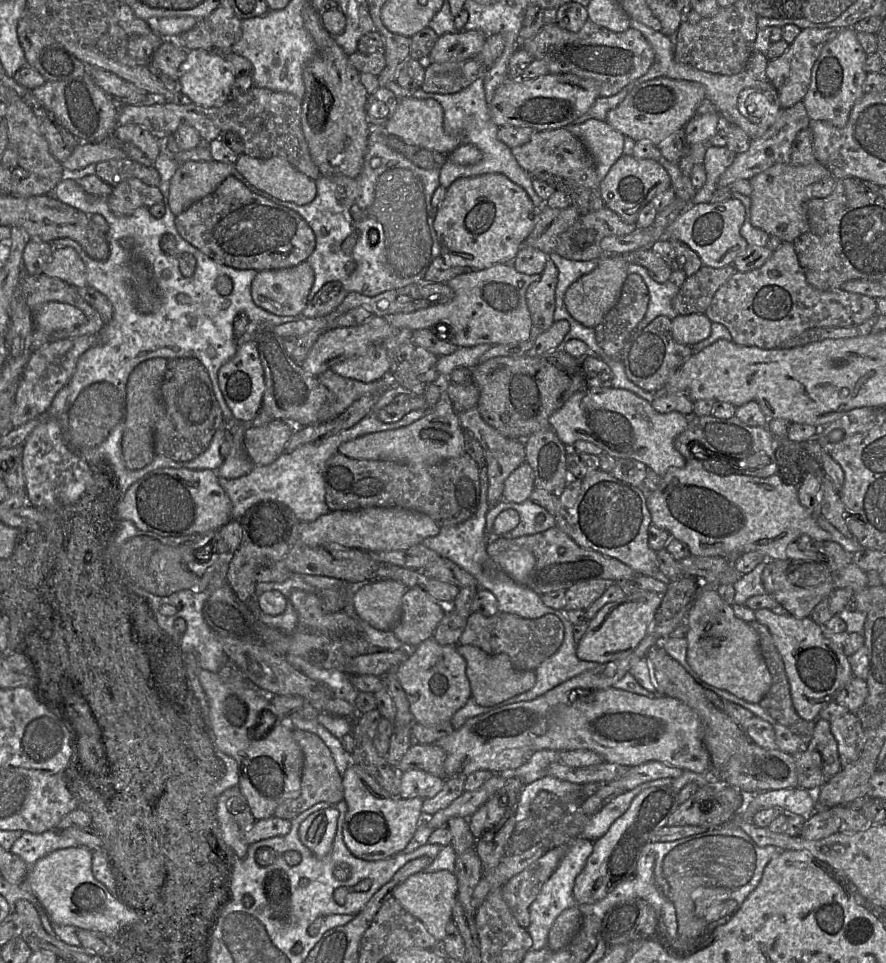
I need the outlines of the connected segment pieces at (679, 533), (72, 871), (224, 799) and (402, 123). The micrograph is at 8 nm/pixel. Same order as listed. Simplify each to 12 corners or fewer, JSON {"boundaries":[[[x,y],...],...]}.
{"boundaries":[[[691,459],[646,501],[691,555],[831,541],[798,486]],[[54,851],[26,888],[50,921],[118,938],[139,922],[92,873]],[[238,785],[218,796],[224,842],[238,858],[256,819]],[[399,100],[384,128],[408,144],[449,155],[445,132],[436,100]]]}

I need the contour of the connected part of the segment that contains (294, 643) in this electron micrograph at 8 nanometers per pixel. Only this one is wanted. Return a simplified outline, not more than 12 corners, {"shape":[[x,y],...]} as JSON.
{"shape":[[228,584],[202,615],[218,636],[382,678],[416,647],[372,645],[356,619],[296,589],[291,634],[258,620]]}

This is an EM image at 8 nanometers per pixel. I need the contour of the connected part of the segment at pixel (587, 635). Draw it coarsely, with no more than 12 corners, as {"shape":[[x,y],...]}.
{"shape":[[662,595],[604,605],[577,642],[580,660],[627,657],[650,631]]}

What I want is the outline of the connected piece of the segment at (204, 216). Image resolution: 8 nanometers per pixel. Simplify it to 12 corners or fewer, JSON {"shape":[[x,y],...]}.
{"shape":[[234,176],[175,217],[180,236],[238,270],[306,262],[294,210]]}

